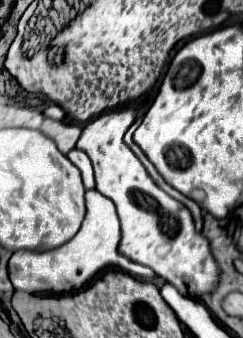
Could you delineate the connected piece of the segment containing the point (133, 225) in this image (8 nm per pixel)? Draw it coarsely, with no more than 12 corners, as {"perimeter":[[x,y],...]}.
{"perimeter":[[135,108],[77,148],[121,220],[121,254],[183,296],[217,286],[209,240],[123,142]]}

